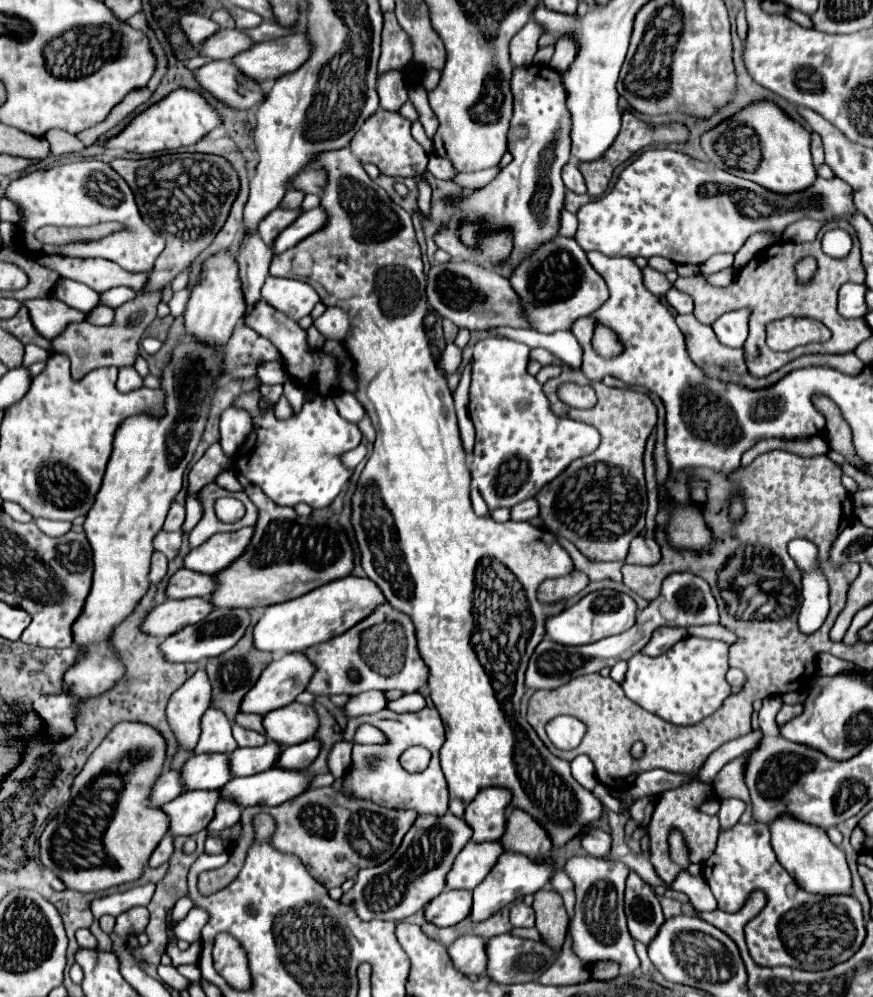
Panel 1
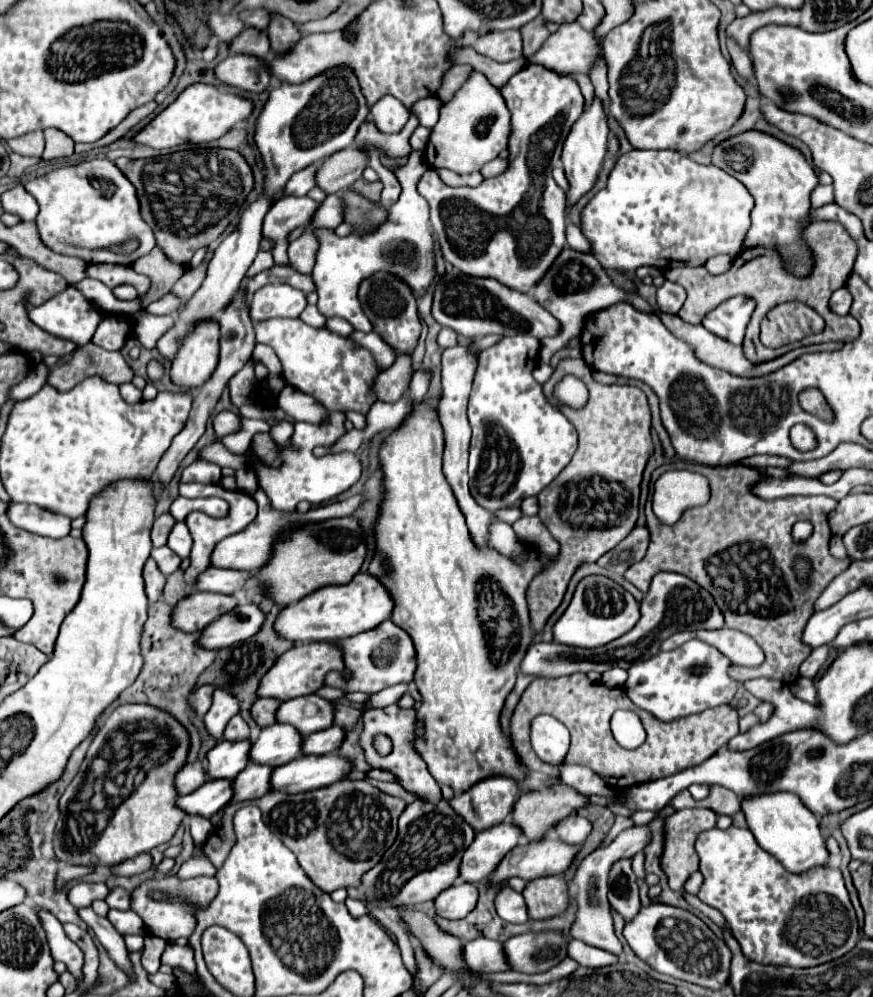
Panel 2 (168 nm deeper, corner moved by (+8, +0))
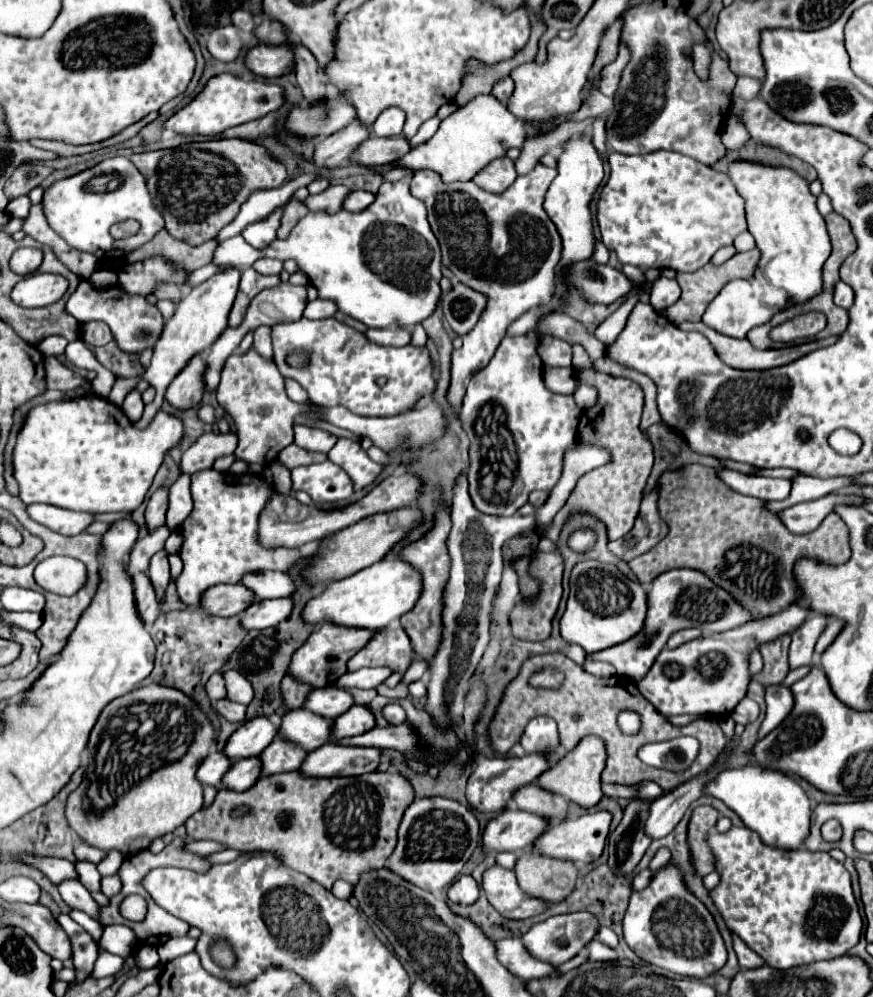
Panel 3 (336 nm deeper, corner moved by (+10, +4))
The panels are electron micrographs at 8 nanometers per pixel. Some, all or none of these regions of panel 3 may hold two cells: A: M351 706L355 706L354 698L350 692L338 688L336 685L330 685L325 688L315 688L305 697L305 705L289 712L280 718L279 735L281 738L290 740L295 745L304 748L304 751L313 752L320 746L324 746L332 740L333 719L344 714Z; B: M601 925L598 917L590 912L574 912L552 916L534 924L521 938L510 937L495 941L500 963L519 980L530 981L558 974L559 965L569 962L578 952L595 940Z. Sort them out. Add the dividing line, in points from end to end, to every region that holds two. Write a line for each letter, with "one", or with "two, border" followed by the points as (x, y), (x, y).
A: two, border (304, 707), (318, 714), (331, 720)
B: two, border (521, 938), (521, 942), (533, 956), (547, 961), (557, 968)

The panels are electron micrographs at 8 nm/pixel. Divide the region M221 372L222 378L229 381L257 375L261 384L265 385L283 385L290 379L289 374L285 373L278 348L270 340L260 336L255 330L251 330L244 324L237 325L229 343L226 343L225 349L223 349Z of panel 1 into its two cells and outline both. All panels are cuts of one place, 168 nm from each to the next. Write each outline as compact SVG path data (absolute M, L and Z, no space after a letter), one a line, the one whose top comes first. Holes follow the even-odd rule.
M239 324L223 349L222 378L229 381L250 378L257 375L260 364L276 361L281 361L278 348L255 330Z
M281 361L265 362L257 368L257 377L261 384L285 384L290 379L289 374L285 373L285 367Z

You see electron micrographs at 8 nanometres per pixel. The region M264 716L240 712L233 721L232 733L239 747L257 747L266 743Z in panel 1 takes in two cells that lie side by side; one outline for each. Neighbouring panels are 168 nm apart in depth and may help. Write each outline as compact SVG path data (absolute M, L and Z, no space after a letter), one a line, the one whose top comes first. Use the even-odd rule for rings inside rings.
M240 712L237 714L233 723L241 725L245 728L255 730L261 734L265 734L265 728L263 725L264 716L256 713Z
M236 723L232 725L232 733L239 747L257 747L265 744L267 739L265 734L255 732L255 730L245 728Z

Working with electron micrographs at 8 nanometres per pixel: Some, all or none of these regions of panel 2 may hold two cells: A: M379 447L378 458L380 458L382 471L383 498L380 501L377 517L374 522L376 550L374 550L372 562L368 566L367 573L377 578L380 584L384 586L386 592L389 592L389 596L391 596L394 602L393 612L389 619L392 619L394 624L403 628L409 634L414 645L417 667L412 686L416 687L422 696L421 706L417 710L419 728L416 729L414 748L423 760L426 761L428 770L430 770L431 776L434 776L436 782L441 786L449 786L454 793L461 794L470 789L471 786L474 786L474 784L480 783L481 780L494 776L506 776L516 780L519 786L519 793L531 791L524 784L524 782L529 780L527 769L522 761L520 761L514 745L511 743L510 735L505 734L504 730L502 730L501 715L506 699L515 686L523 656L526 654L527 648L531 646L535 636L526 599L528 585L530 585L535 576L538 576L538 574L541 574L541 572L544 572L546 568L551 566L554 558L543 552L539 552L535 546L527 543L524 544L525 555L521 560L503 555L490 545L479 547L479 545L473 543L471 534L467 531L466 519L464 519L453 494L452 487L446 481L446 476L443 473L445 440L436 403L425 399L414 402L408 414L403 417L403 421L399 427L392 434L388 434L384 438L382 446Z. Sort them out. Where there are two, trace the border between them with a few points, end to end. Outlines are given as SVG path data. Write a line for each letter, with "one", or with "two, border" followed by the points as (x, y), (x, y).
A: one

